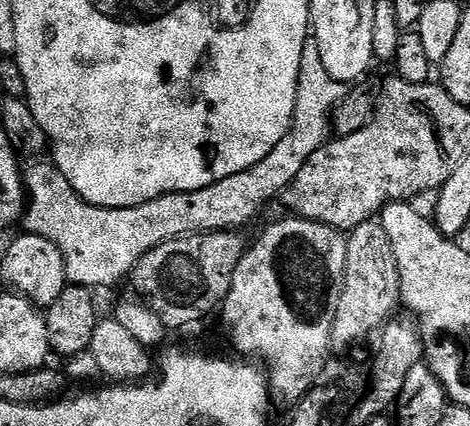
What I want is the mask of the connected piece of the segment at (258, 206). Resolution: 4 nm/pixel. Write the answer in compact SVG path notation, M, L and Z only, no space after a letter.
M307 41L304 45L304 57L300 57L300 77L296 89L296 109L294 110L294 122L290 124L290 130L280 140L272 153L264 157L252 169L244 169L244 173L236 173L232 177L224 177L224 181L216 181L216 185L208 185L204 189L195 191L177 191L156 197L144 205L135 207L97 207L91 203L85 203L72 189L68 177L60 173L53 162L38 163L31 171L24 175L28 202L24 212L25 234L48 237L56 249L60 249L60 257L64 257L64 269L66 270L67 284L76 287L114 287L122 278L133 272L134 266L156 245L167 243L170 239L182 239L186 235L207 235L209 231L238 231L245 223L250 223L266 207L269 199L277 200L282 192L304 169L308 157L316 153L328 139L328 92L322 87L322 68L324 61L320 61L320 49L313 41Z

